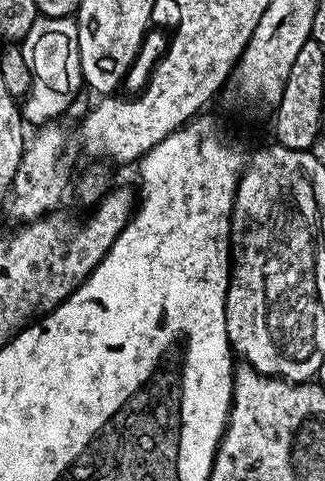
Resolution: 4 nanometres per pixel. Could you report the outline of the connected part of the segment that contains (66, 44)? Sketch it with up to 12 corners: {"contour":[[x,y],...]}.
{"contour":[[39,16],[21,41],[28,125],[58,121],[84,91],[77,26]]}

